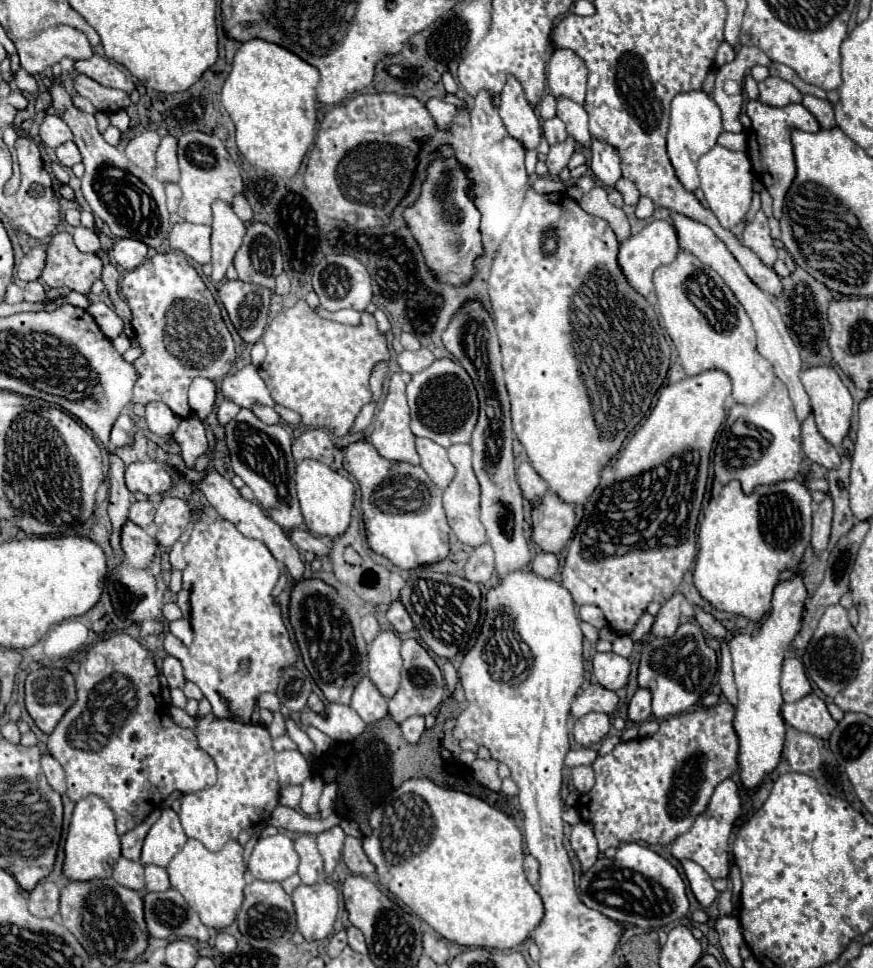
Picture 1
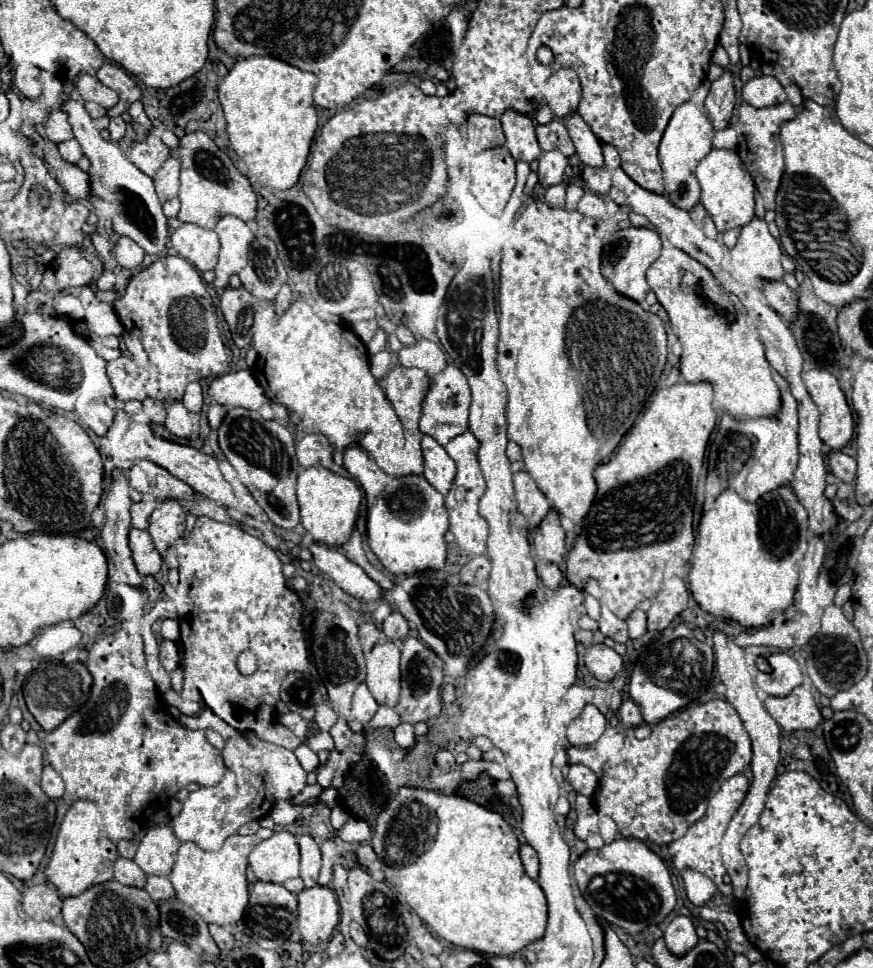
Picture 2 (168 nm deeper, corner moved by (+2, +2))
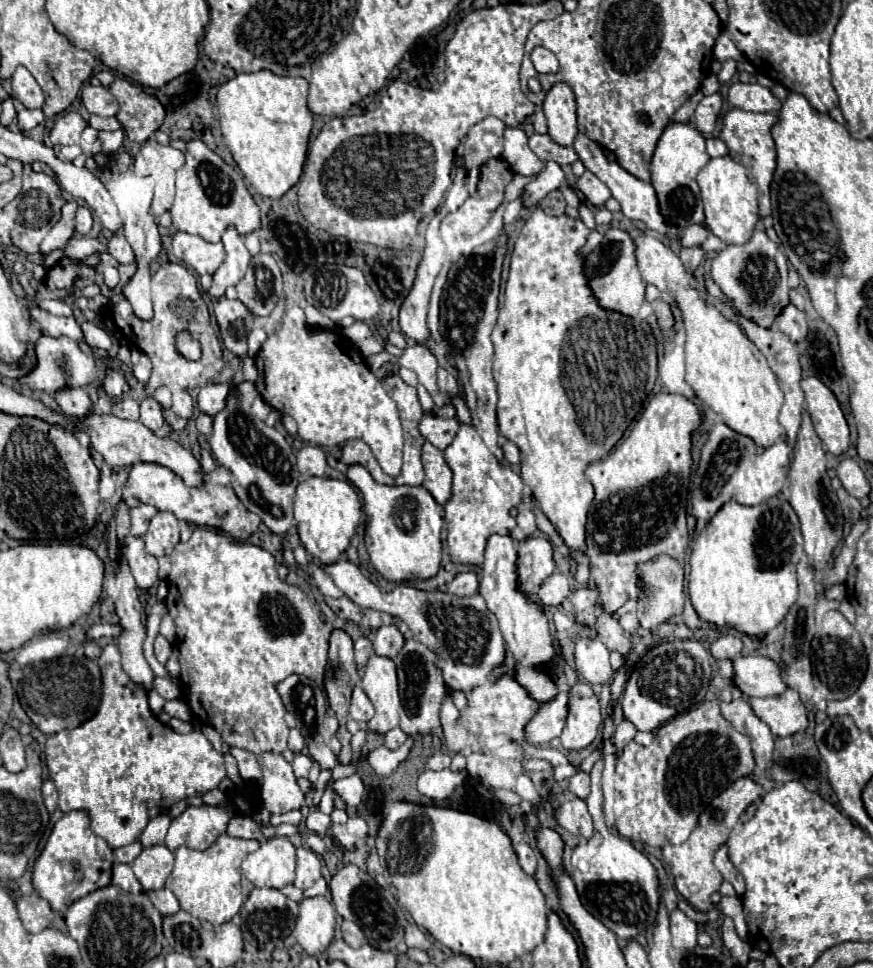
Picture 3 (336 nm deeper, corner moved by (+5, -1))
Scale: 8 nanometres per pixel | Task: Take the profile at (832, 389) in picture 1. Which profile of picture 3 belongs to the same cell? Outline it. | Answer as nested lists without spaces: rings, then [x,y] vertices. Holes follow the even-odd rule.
[[[804,378],[802,390],[806,394],[808,414],[824,450],[834,456],[844,454],[850,444],[850,430],[834,394],[818,378]]]

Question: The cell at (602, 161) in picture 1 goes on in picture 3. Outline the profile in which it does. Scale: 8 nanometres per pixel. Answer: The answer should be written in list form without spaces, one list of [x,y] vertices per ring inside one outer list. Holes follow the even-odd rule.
[[[584,172],[578,182],[576,188],[584,194],[586,202],[592,206],[602,206],[608,198],[610,198],[610,190],[604,186],[604,182],[600,182],[592,172]]]

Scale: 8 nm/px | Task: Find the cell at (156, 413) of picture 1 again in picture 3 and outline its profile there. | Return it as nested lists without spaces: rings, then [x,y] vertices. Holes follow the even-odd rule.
[[[148,396],[148,398],[144,398],[140,402],[140,422],[146,428],[150,428],[152,432],[156,432],[156,430],[160,430],[164,426],[162,408],[160,408],[160,404],[152,396]]]

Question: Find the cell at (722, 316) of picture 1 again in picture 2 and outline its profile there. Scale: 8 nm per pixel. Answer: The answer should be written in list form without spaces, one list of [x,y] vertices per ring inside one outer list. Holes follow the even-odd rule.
[[[667,245],[661,257],[647,269],[647,283],[657,297],[657,303],[665,309],[669,323],[675,327],[677,341],[681,345],[679,371],[687,381],[711,381],[715,387],[715,405],[731,411],[737,417],[761,417],[771,415],[779,407],[779,391],[771,379],[773,369],[763,357],[763,345],[755,333],[749,333],[745,317],[737,311],[731,295],[717,283],[717,279],[697,259],[685,251]]]

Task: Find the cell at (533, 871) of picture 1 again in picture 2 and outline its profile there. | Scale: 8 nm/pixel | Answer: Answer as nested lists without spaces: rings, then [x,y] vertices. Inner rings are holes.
[[[523,843],[519,853],[521,853],[521,861],[523,861],[523,867],[525,867],[525,873],[535,881],[537,879],[537,871],[539,871],[539,861],[537,861],[535,851],[527,843]]]

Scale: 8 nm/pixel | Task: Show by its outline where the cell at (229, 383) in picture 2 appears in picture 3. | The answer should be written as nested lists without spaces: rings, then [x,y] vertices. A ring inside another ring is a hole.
[[[206,384],[206,386],[202,386],[202,390],[196,398],[196,406],[200,412],[214,416],[226,406],[226,396],[230,392],[232,390],[228,384]]]

